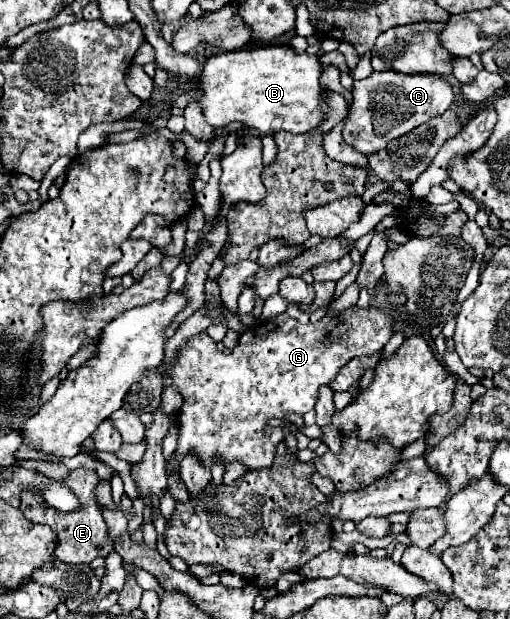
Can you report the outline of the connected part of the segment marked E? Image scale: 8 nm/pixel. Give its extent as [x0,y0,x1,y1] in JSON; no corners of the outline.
[20,470,113,564]

